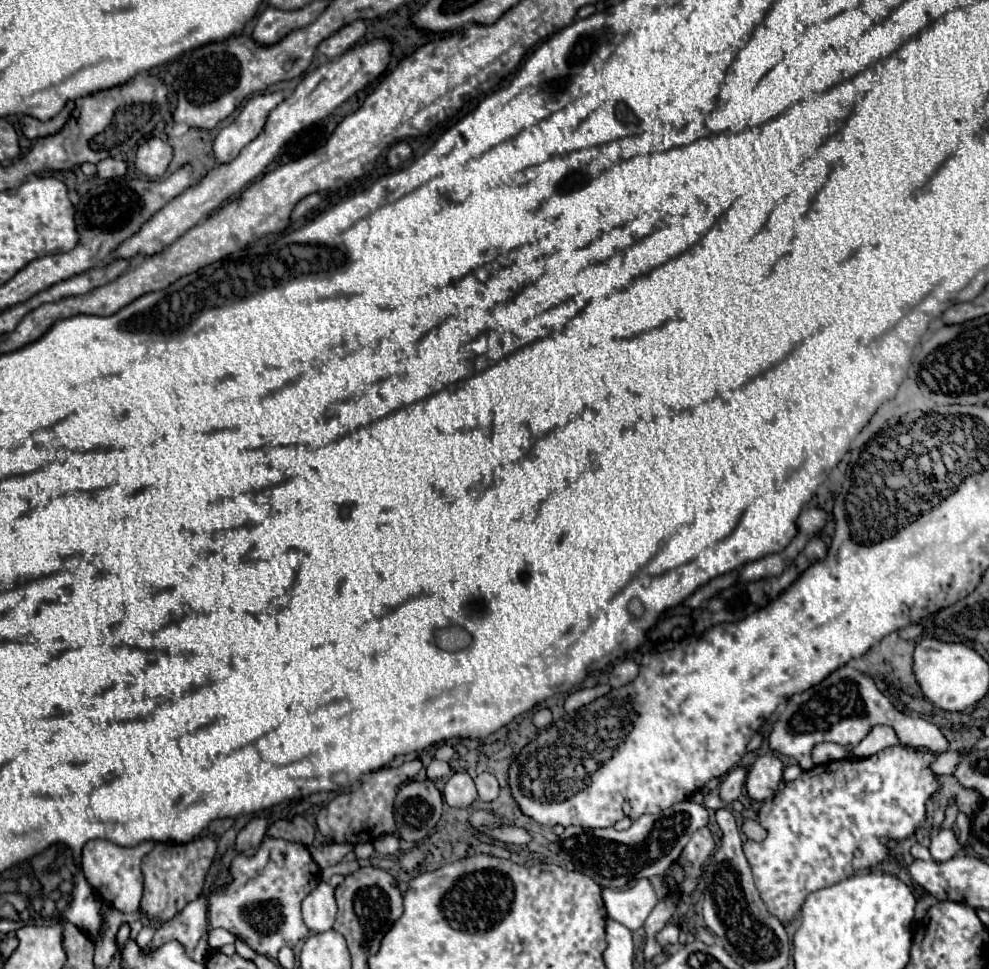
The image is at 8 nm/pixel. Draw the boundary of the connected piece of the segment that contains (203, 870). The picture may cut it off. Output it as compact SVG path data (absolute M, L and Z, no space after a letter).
M199 837L183 845L157 843L155 849L143 857L143 899L139 907L141 913L151 923L165 923L173 919L181 911L179 905L187 905L201 895L215 853L217 843L213 837Z

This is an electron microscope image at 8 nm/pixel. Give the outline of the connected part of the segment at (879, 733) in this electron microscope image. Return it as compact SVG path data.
M877 725L873 727L873 731L857 745L851 749L849 757L871 757L887 747L893 747L893 745L899 745L899 739L893 731L893 727L885 727L885 725Z

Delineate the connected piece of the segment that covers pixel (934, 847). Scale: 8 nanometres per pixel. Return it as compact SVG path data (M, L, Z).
M933 827L929 833L929 839L931 839L929 851L935 861L947 861L947 859L955 857L959 851L963 851L957 835L951 829Z

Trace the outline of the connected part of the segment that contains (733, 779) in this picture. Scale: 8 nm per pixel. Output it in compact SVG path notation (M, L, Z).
M735 767L733 771L727 773L727 777L721 781L721 789L719 789L719 797L723 801L735 801L741 791L743 791L743 783L747 779L747 767Z

